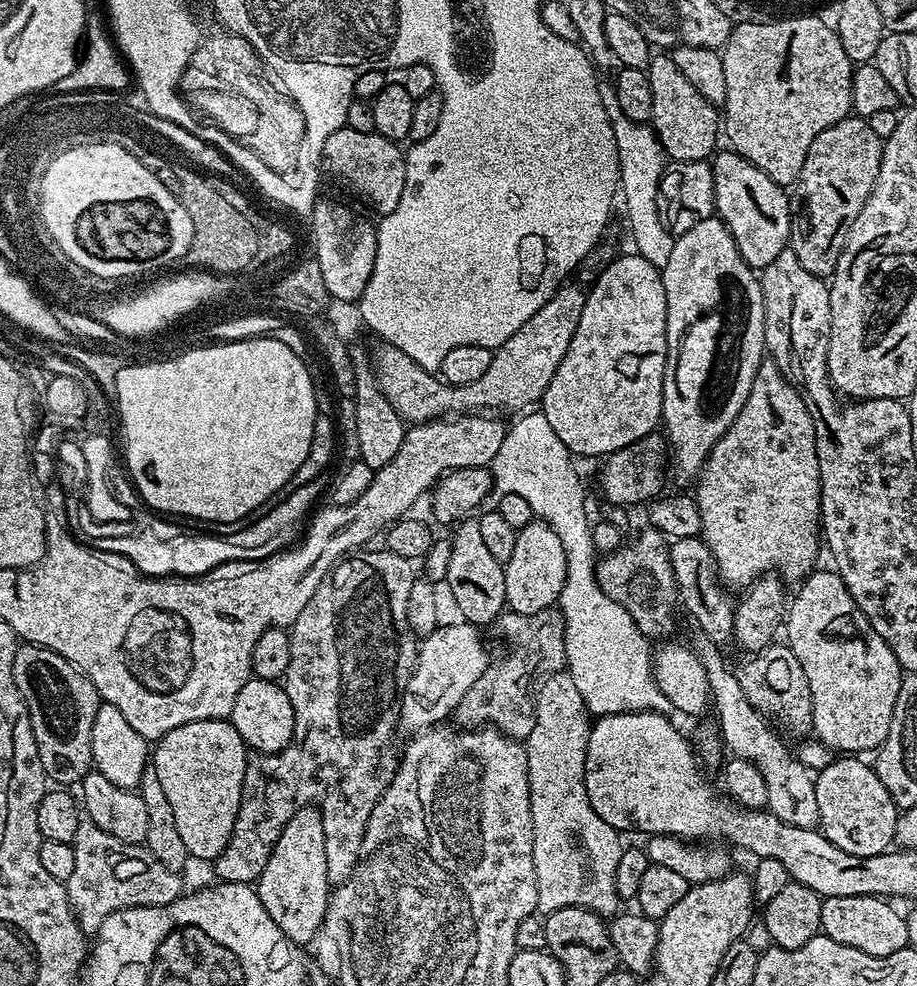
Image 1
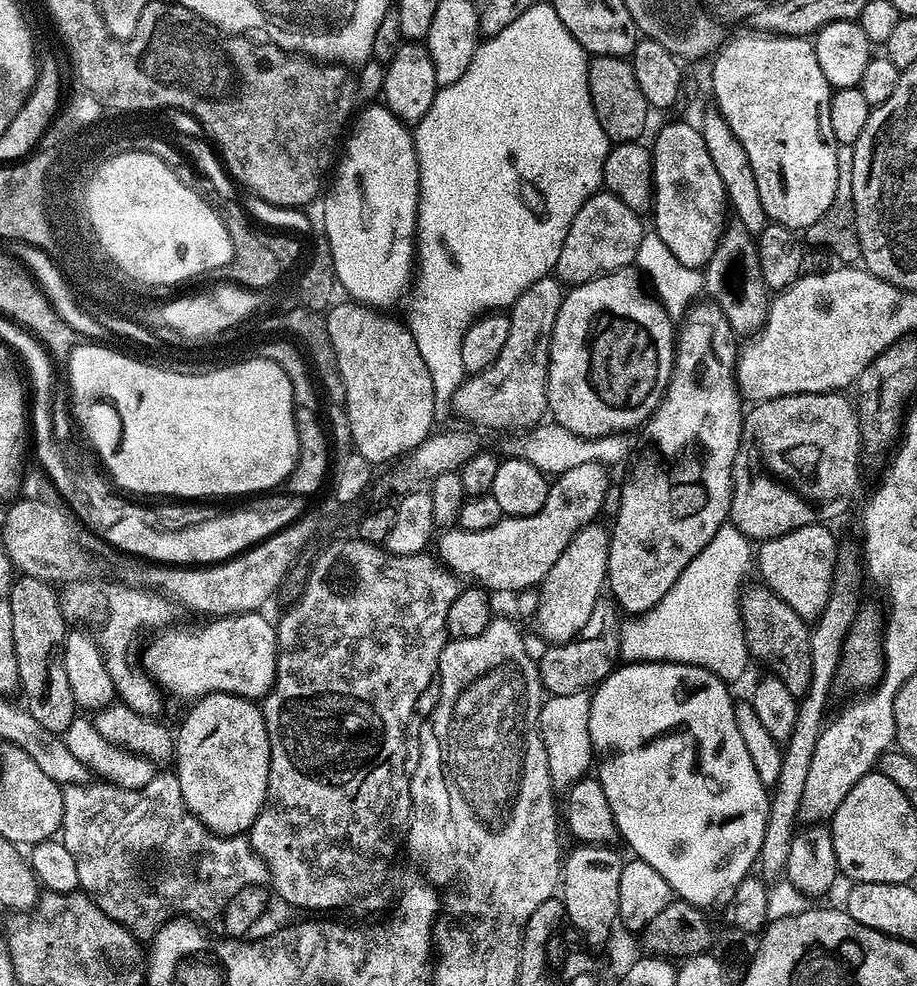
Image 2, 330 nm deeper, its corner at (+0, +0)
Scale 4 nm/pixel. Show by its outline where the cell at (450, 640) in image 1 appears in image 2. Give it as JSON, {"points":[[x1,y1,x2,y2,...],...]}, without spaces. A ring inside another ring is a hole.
{"points":[[590,523,574,536,538,586,540,598,534,623,547,643,564,644,579,636,601,597,607,581,610,534,606,526,599,524]]}

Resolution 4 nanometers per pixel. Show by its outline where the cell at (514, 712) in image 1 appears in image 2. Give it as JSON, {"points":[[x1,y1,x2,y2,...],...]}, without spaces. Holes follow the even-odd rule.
{"points":[[600,598,579,636,564,644,553,643,545,647,545,652,538,656,540,682,544,686,545,693,557,696,588,692,595,689,597,684,612,673,613,668,617,667,620,650,618,624,617,621,612,621,615,616,618,616,615,603,611,599]]}

